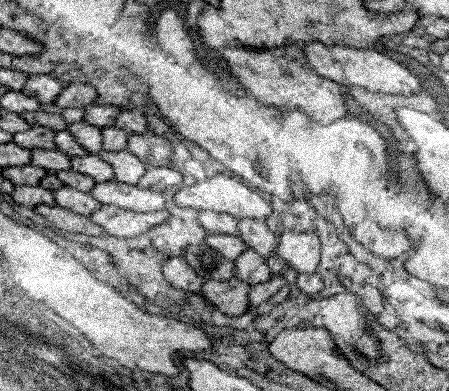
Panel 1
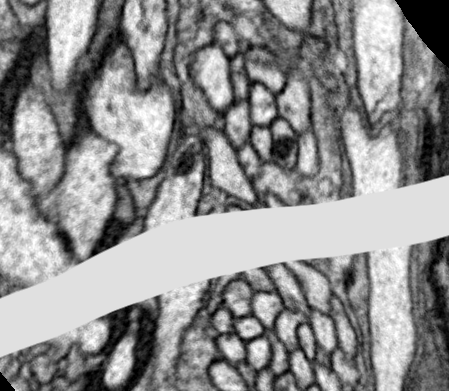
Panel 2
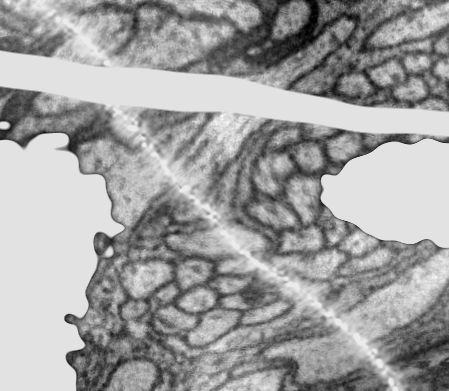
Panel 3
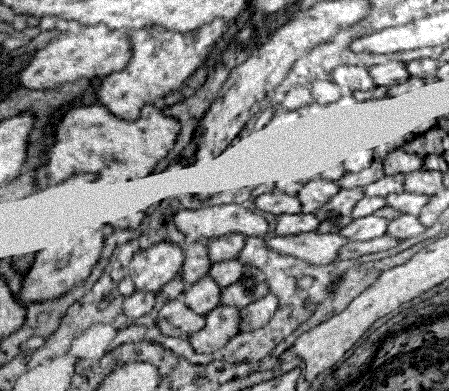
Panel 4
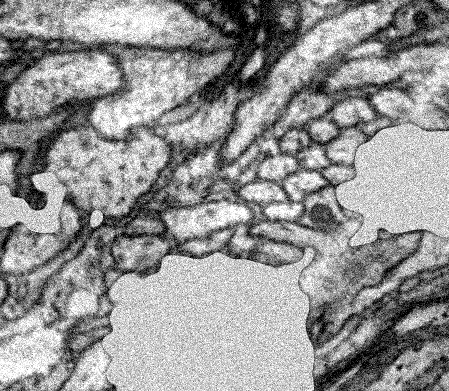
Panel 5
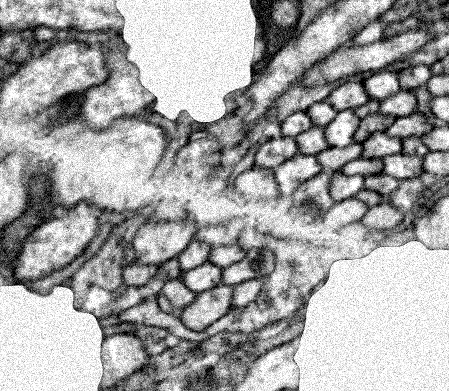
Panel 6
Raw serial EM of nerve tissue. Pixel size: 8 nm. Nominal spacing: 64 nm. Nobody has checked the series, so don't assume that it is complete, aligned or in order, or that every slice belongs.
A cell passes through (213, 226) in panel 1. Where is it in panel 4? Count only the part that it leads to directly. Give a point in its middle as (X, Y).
(231, 246)

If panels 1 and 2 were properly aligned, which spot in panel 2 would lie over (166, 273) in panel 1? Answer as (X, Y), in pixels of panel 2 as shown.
(313, 173)

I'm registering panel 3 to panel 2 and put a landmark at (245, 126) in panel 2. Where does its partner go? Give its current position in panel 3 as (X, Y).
(202, 276)

